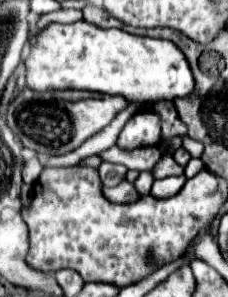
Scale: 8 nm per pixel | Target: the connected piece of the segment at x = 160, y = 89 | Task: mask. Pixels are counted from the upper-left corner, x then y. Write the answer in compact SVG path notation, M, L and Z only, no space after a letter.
M84 20L74 24L50 24L36 36L24 64L26 82L34 90L92 90L120 94L136 104L156 104L160 100L172 102L194 92L194 76L188 60L170 40L134 36L118 28L106 30Z

